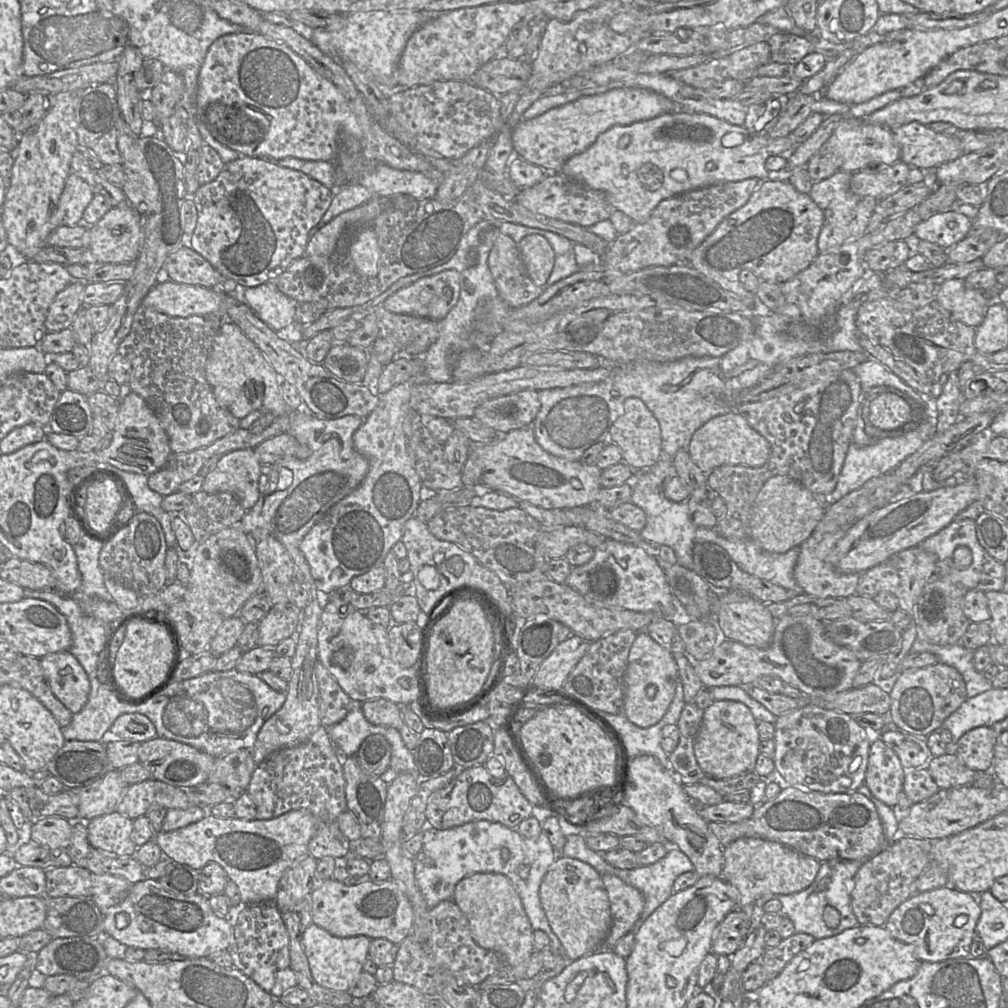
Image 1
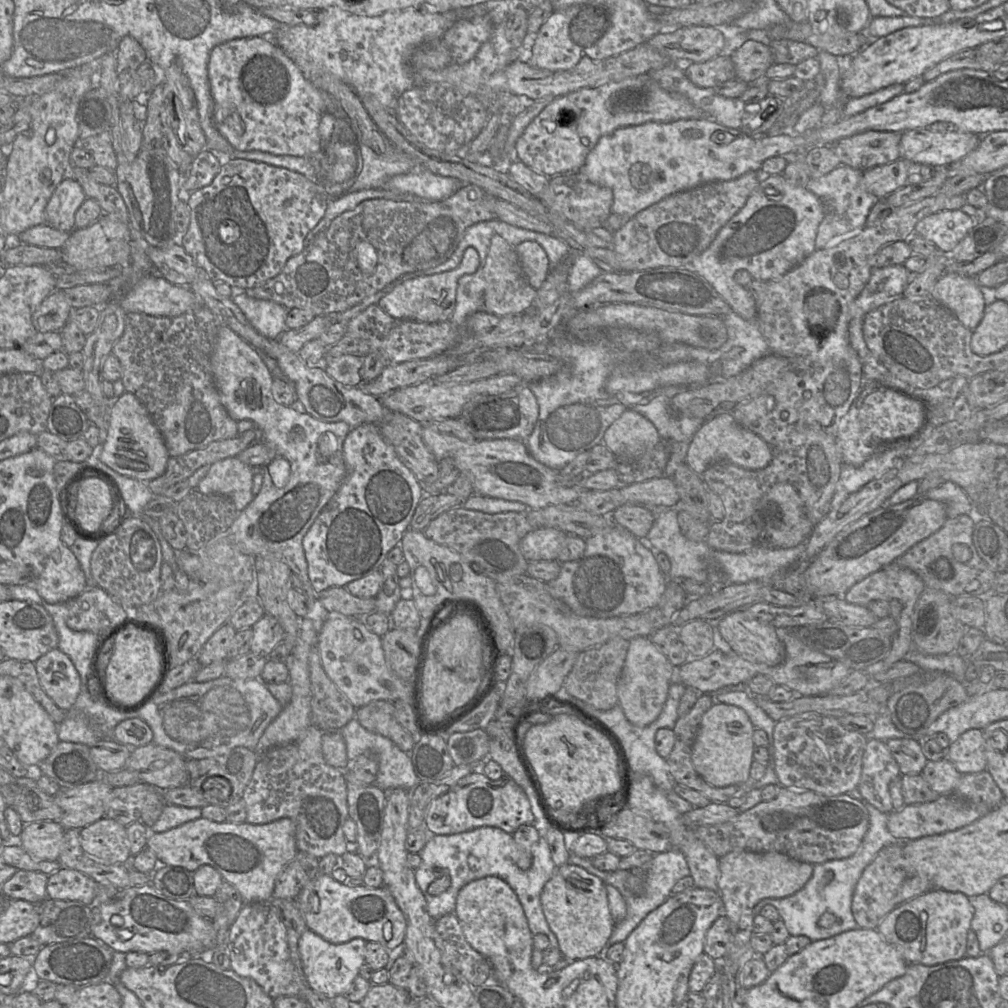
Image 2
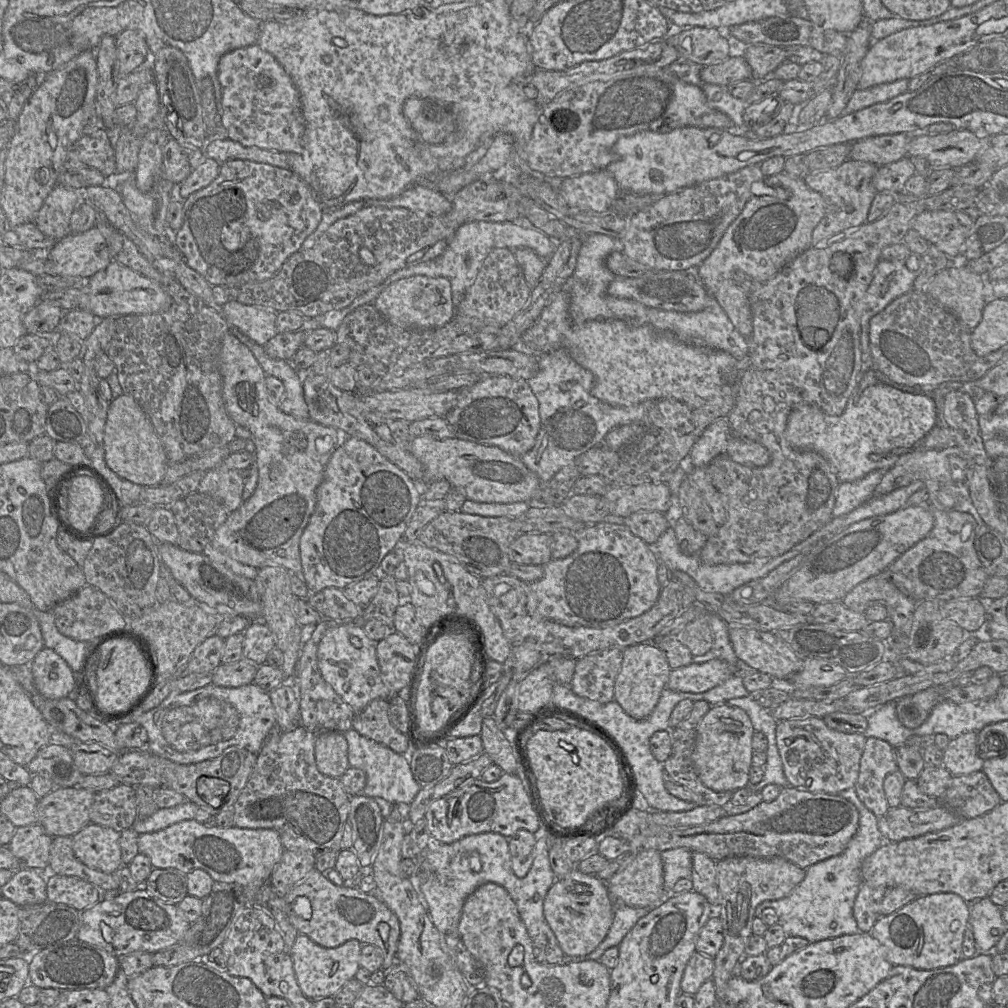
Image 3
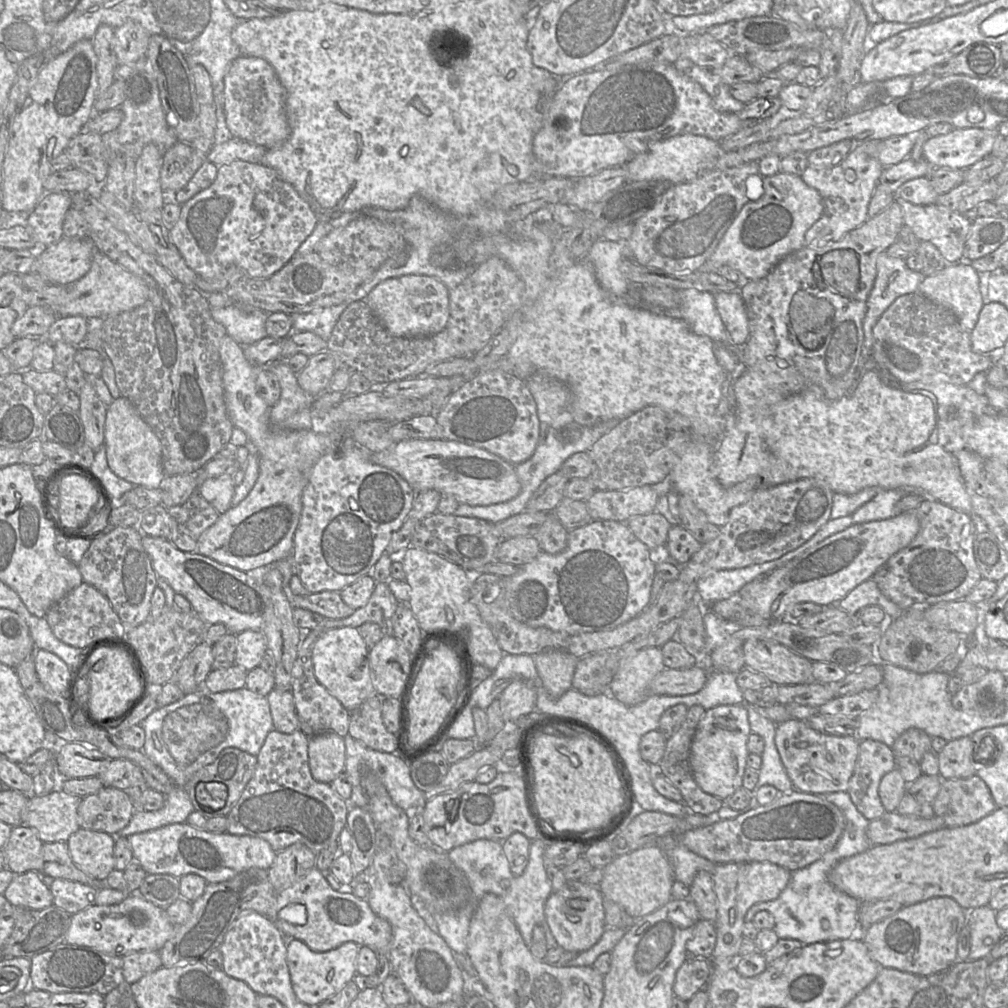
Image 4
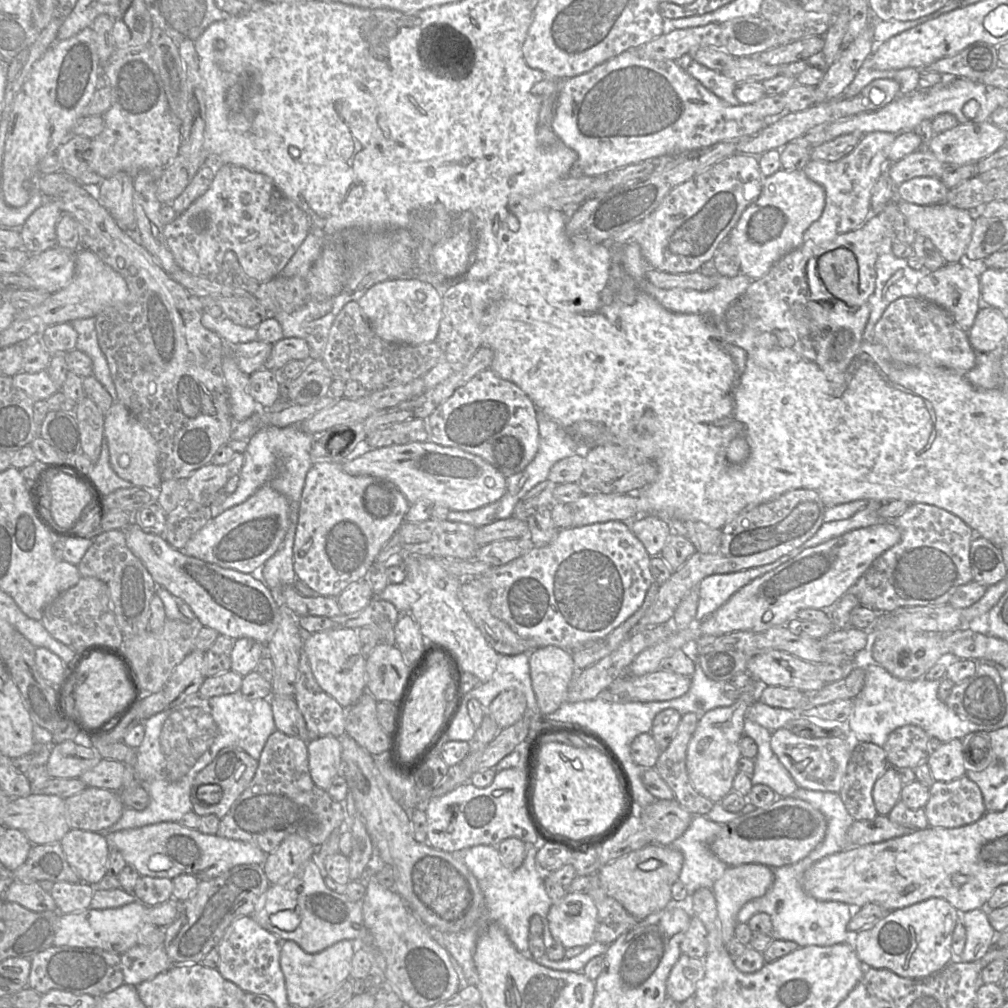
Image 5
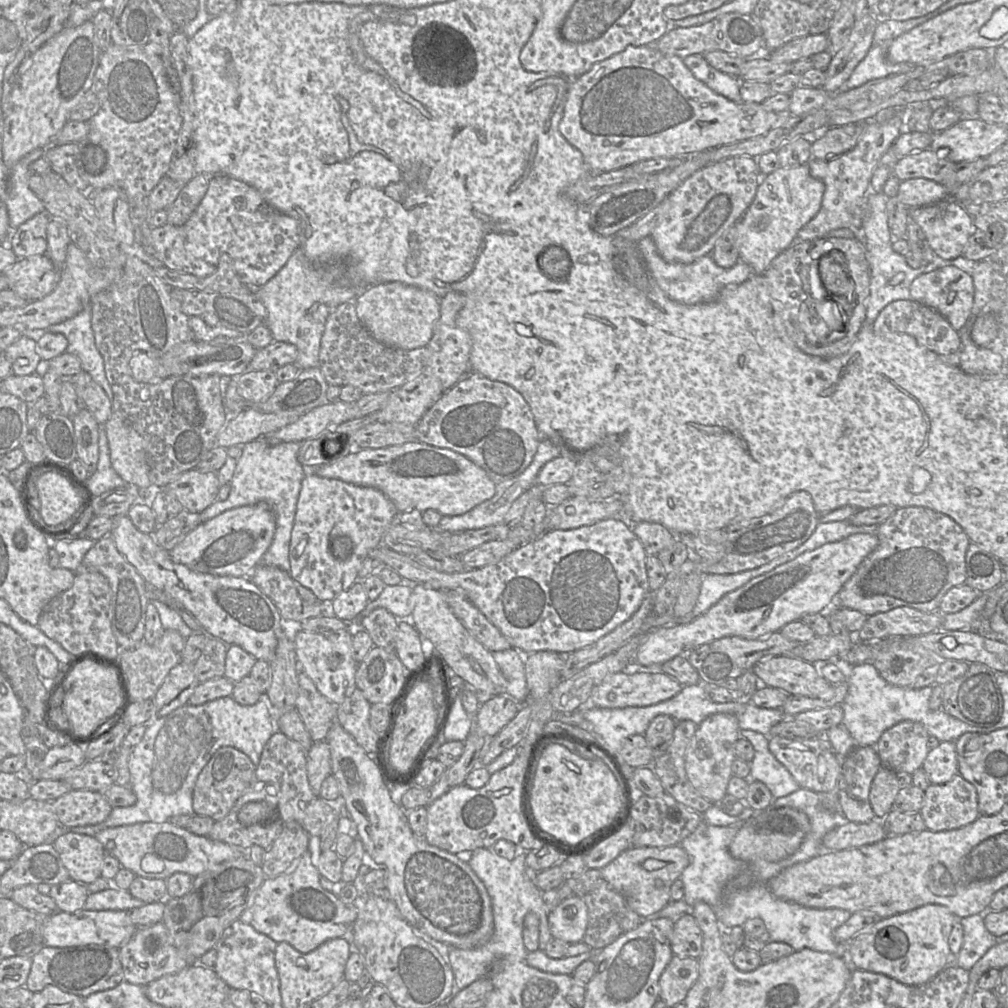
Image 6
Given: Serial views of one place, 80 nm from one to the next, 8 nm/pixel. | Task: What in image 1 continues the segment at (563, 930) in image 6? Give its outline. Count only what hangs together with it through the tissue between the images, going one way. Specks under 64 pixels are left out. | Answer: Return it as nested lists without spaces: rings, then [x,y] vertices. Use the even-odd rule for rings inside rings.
[[[558,855],[540,884],[540,902],[566,956],[577,960],[600,950],[612,925],[610,902],[601,875],[590,865]]]

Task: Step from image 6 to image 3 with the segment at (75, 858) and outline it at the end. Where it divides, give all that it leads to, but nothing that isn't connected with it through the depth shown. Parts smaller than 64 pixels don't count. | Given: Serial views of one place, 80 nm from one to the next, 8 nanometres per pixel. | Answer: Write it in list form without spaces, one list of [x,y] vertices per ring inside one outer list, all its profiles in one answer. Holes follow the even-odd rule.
[[[90,823],[71,837],[73,852],[87,867],[112,874],[122,866],[120,833],[109,827]]]

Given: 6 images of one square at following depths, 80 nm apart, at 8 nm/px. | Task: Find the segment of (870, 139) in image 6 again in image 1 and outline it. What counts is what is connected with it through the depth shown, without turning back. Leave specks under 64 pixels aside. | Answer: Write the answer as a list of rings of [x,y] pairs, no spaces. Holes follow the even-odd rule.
[[[838,169],[830,177],[812,183],[809,195],[824,214],[824,221],[817,238],[819,253],[828,252],[864,234],[873,212],[876,211],[878,201],[875,198],[859,196],[850,190],[851,176],[852,173]]]

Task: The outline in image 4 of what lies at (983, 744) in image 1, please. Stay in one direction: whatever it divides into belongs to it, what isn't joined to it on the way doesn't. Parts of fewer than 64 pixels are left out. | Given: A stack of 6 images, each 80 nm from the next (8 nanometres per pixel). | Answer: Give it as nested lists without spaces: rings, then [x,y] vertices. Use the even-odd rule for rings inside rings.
[[[970,736],[947,742],[937,755],[942,780],[968,778],[976,774],[975,743]]]

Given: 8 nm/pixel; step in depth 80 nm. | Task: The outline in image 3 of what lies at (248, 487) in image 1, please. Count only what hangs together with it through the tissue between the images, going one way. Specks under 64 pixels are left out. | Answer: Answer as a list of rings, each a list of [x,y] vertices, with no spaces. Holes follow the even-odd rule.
[[[222,463],[205,472],[197,491],[220,501],[228,512],[233,512],[243,502],[245,484],[241,471],[229,469]]]

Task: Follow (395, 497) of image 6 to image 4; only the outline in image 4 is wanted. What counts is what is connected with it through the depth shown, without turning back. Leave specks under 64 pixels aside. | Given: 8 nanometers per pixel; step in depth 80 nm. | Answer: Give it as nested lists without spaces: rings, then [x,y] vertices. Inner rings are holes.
[[[410,439],[395,443],[390,448],[369,453],[369,459],[403,477],[416,492],[437,490],[442,494],[452,495],[460,504],[486,506],[513,499],[521,491],[521,484],[516,474],[515,465],[485,449],[447,439]]]

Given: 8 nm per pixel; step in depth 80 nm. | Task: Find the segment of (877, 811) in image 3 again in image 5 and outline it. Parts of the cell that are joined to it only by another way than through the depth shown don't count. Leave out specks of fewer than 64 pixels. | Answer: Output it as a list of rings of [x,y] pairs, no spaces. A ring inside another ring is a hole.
[[[853,742],[853,750],[839,791],[842,802],[854,820],[873,820],[878,816],[872,790],[876,780],[889,767],[883,747],[870,742]]]

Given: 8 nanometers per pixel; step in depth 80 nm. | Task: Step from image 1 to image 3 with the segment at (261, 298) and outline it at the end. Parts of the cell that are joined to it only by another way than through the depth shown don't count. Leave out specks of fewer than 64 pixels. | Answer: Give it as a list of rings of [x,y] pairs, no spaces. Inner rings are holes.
[[[231,298],[222,306],[222,316],[228,325],[262,346],[278,333],[275,325],[277,313],[263,306],[245,305]]]

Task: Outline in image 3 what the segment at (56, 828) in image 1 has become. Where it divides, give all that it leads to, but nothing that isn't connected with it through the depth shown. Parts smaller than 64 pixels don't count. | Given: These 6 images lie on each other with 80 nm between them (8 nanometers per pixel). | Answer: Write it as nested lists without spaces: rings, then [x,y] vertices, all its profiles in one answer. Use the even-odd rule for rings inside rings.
[[[40,824],[16,827],[8,848],[19,860],[20,868],[31,868],[38,873],[49,874],[49,854],[52,837],[47,835]]]

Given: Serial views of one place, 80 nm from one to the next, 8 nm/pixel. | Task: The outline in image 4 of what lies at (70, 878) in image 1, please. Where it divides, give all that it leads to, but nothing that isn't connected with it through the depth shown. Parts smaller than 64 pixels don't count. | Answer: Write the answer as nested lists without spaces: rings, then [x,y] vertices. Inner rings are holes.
[[[55,878],[49,887],[53,904],[69,914],[75,914],[95,904],[97,889],[89,885]]]

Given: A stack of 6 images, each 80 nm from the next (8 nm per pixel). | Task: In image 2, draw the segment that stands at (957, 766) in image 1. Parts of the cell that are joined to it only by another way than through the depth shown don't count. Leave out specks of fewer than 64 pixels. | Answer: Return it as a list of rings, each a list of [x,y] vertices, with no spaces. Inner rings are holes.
[[[947,759],[928,761],[921,775],[928,785],[939,795],[954,793],[963,774]]]

